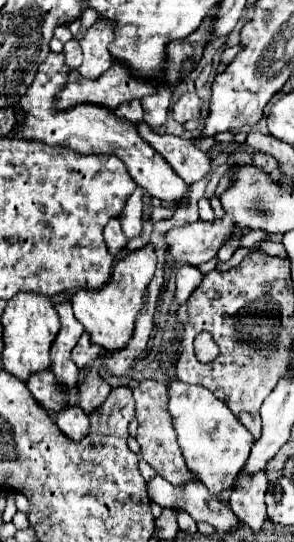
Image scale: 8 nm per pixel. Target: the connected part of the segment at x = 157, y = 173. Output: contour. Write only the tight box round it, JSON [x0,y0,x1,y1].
[19,52,189,204]

